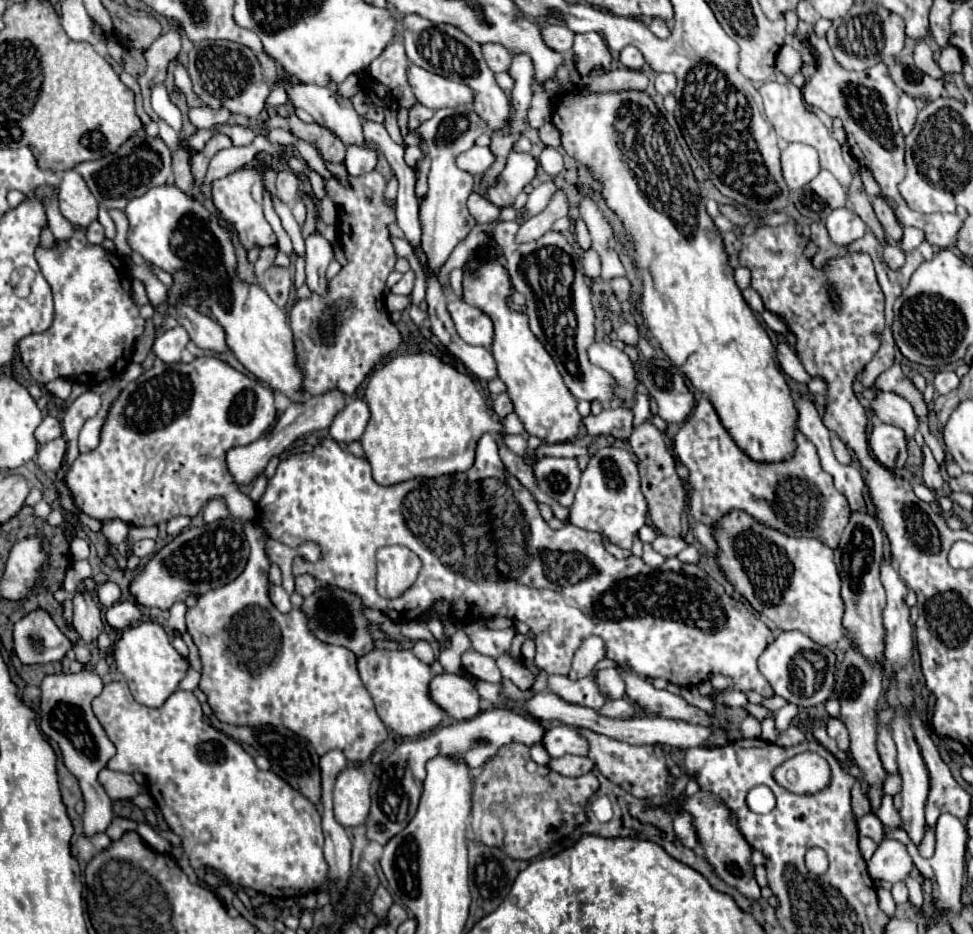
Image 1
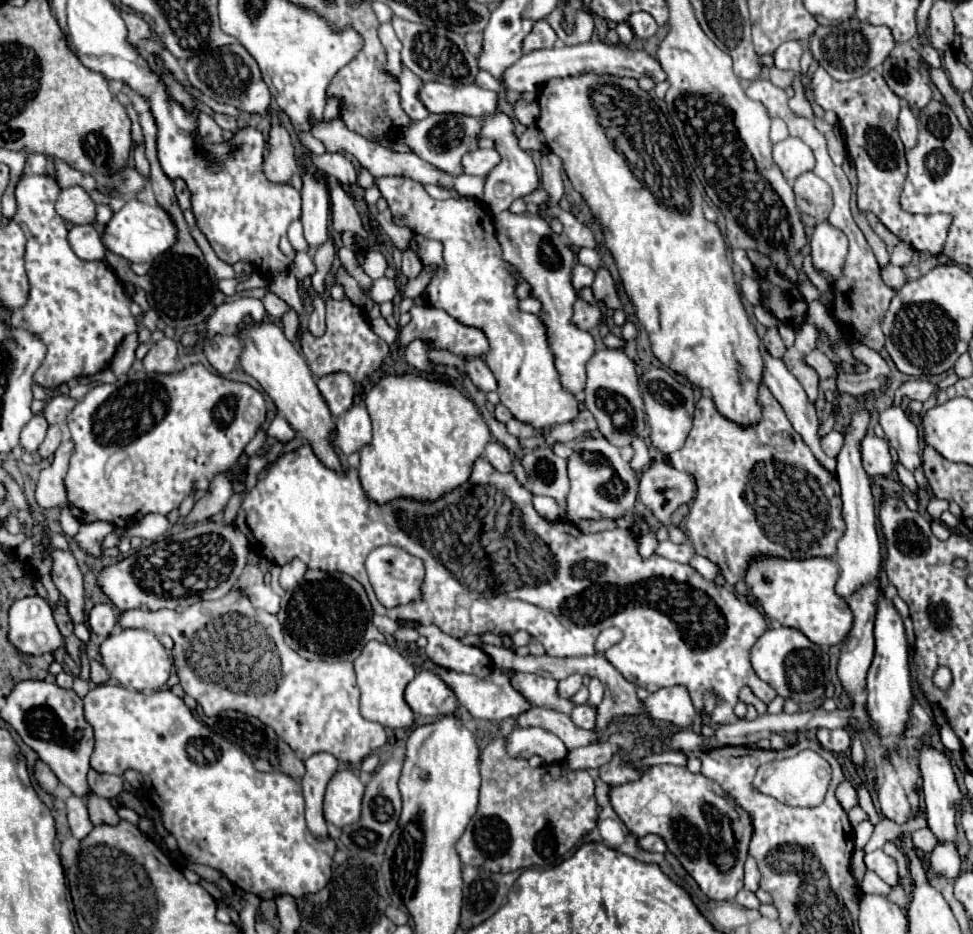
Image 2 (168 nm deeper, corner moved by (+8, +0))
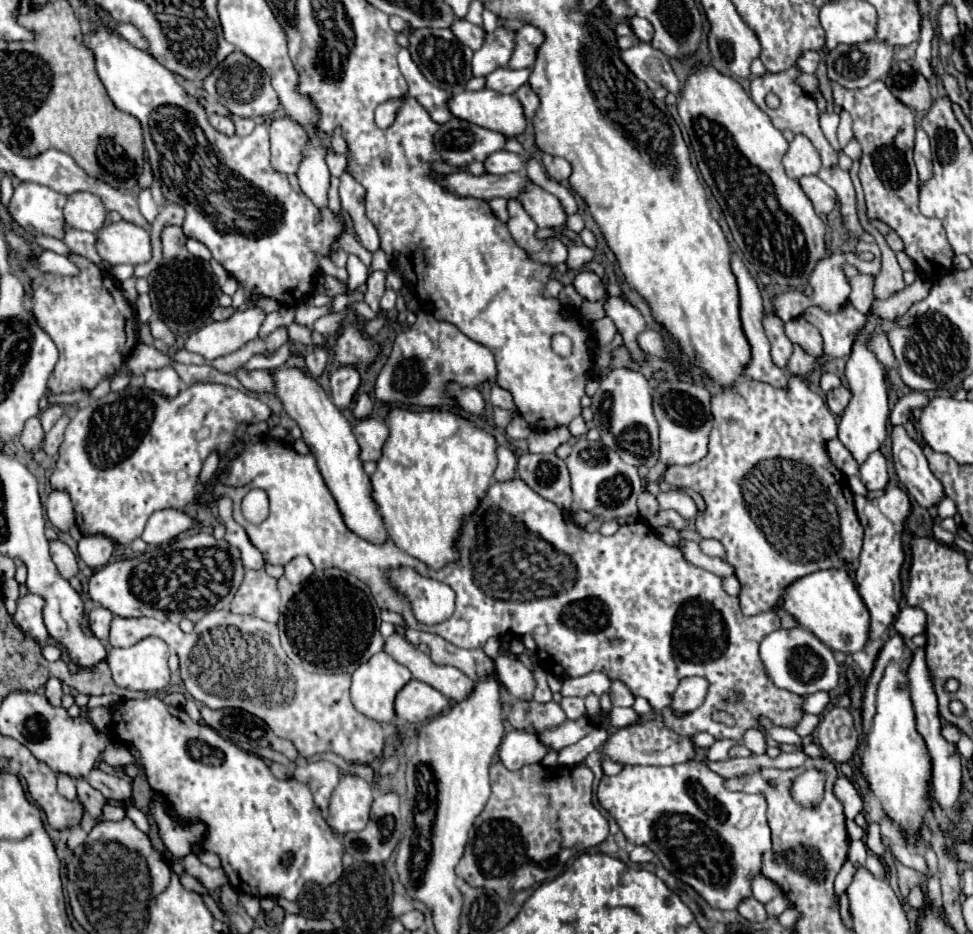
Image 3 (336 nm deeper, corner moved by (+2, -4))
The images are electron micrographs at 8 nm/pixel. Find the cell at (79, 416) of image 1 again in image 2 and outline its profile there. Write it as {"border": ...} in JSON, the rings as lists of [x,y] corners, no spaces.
{"border":[[[56,394],[50,398],[50,402],[44,408],[44,418],[48,424],[66,424],[66,414],[76,406],[76,400],[64,394]]]}

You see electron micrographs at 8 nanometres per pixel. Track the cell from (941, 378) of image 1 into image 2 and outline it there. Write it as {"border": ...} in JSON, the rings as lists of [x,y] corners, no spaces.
{"border":[[[908,380],[894,392],[894,406],[900,406],[902,398],[926,402],[934,390],[936,390],[936,386],[926,382],[926,380]]]}

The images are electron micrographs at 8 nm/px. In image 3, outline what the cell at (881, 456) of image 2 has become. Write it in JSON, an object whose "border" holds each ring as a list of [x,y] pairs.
{"border":[[[880,450],[872,452],[868,456],[868,460],[860,466],[860,478],[866,484],[866,488],[870,492],[874,490],[884,490],[890,482],[890,474],[888,474],[888,460],[884,458],[884,454]]]}

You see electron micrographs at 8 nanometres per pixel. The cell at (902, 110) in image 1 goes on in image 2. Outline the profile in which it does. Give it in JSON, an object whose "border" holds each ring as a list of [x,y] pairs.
{"border":[[[904,104],[900,118],[898,118],[898,134],[902,144],[906,146],[906,150],[914,148],[918,144],[918,120],[914,118],[914,114],[910,112],[910,108]]]}

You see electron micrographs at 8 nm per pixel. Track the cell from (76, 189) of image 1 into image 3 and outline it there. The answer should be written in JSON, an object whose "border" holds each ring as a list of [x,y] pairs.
{"border":[[[76,192],[68,196],[68,210],[64,212],[66,224],[78,230],[98,232],[106,222],[106,208],[100,198],[90,192]]]}

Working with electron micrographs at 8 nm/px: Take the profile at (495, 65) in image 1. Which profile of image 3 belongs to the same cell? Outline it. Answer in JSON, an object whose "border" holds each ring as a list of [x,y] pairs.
{"border":[[[458,20],[456,24],[452,24],[452,32],[456,34],[456,38],[462,44],[466,44],[472,50],[480,50],[482,44],[484,44],[484,40],[486,40],[484,28],[476,26],[476,24],[470,24],[468,20]]]}

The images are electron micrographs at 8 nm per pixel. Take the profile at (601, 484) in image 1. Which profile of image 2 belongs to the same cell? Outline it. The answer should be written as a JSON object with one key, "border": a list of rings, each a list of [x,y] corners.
{"border":[[[582,438],[574,444],[574,452],[568,456],[568,520],[598,520],[598,518],[622,518],[634,512],[638,494],[638,476],[630,464],[620,456],[620,450],[606,438]]]}

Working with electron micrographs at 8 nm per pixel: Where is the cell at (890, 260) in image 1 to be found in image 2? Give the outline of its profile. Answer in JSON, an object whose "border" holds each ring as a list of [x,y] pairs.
{"border":[[[888,264],[886,268],[882,268],[882,280],[884,280],[886,286],[894,288],[896,292],[898,292],[906,282],[908,282],[908,280],[906,280],[906,274],[902,272],[902,268],[892,266],[892,264]]]}

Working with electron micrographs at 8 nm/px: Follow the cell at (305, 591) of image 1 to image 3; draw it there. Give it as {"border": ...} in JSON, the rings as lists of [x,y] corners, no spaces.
{"border":[[[296,556],[294,560],[290,560],[290,562],[284,566],[284,576],[286,576],[288,582],[292,582],[292,584],[304,582],[312,572],[314,572],[314,564],[312,564],[306,556]]]}

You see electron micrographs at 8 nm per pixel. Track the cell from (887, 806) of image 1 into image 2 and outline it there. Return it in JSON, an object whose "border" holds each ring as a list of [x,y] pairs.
{"border":[[[930,828],[916,830],[916,846],[918,846],[918,850],[922,850],[924,854],[928,854],[928,852],[934,850],[936,844],[938,844],[938,838],[932,834]]]}

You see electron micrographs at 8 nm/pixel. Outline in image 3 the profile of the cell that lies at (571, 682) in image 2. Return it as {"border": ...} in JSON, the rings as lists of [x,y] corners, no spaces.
{"border":[[[570,696],[570,698],[562,698],[560,706],[562,706],[562,710],[566,712],[566,716],[568,716],[570,720],[574,720],[574,718],[580,718],[580,716],[584,716],[584,714],[586,714],[586,706],[584,706],[584,698],[578,698],[578,696]]]}

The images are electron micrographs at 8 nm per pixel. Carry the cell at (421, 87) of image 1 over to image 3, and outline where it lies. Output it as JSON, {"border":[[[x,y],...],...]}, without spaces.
{"border":[[[464,90],[448,98],[450,114],[478,124],[488,130],[502,132],[506,136],[518,136],[526,128],[524,110],[516,96],[498,94],[494,90]]]}

